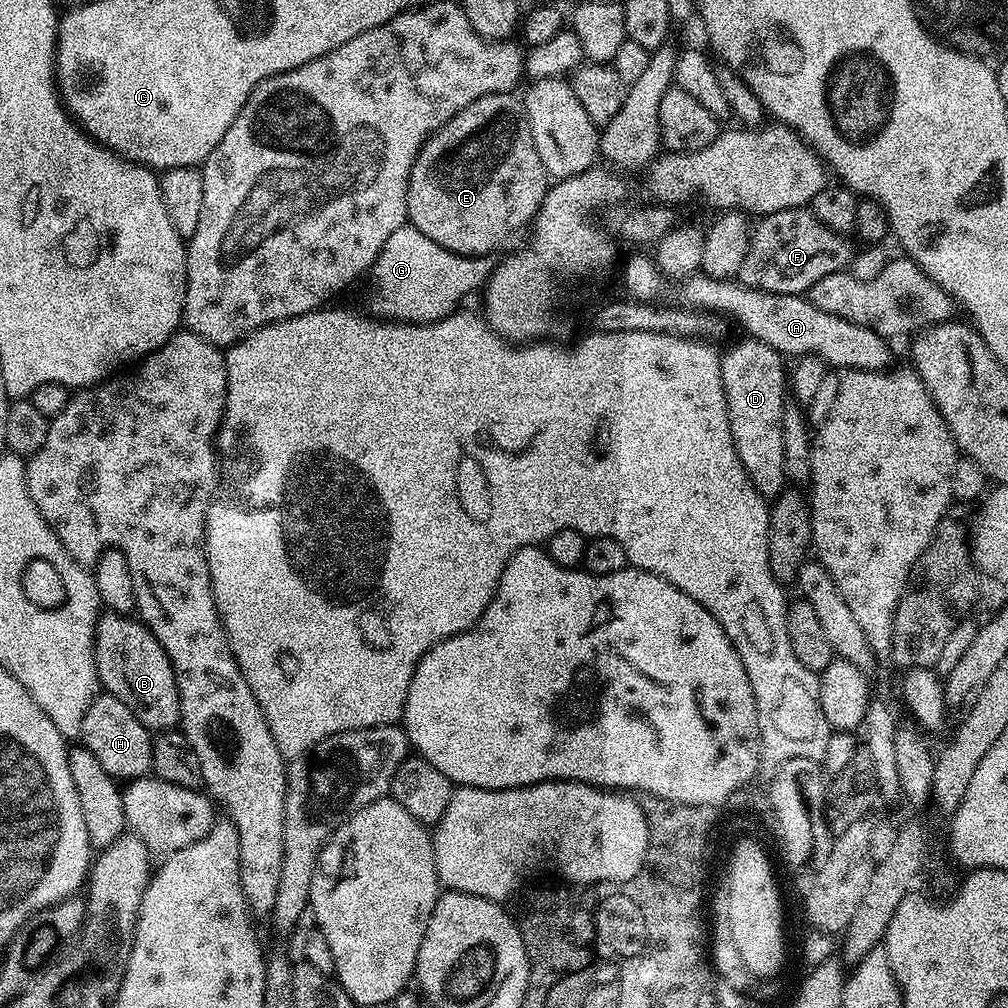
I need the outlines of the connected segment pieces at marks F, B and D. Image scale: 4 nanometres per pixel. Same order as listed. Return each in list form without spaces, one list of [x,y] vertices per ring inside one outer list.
[[[811,207],[778,210],[763,217],[761,224],[751,229],[746,256],[742,258],[739,283],[747,288],[766,290],[774,294],[798,296],[807,293],[818,278],[845,271],[854,255],[841,233],[822,226]]]
[[[105,611],[96,622],[96,673],[107,695],[118,698],[150,730],[172,730],[180,722],[180,699],[166,650],[139,619]]]
[[[743,339],[730,345],[728,349],[723,349],[720,358],[730,434],[734,438],[734,450],[738,450],[738,458],[758,494],[765,498],[775,498],[786,487],[782,458],[786,360],[773,348],[766,346],[766,342]]]

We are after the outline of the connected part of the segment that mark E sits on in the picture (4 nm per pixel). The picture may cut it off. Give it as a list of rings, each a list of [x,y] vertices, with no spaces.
[[[512,92],[486,94],[458,110],[416,155],[408,179],[407,223],[454,254],[484,258],[499,244],[506,243],[523,224],[531,225],[549,187],[550,177],[542,166],[542,158],[538,158],[538,150],[534,150],[521,97]]]

